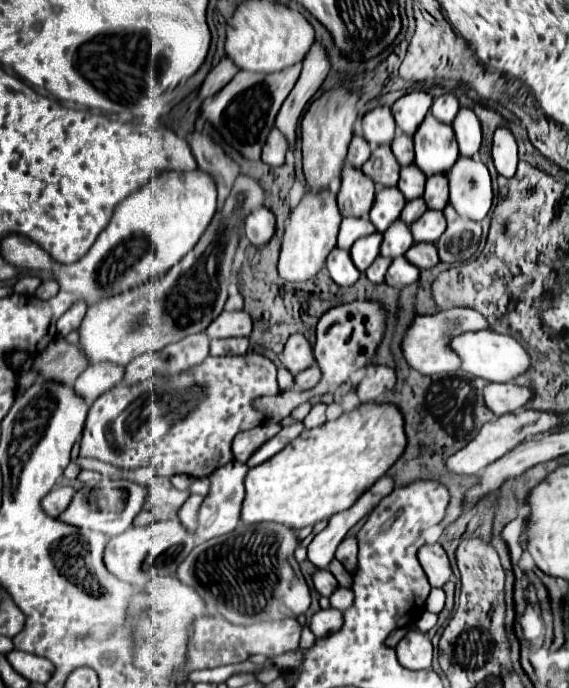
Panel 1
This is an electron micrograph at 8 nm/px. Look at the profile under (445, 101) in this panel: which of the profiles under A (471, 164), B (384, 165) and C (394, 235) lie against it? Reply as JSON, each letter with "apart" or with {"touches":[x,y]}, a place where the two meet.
{"A":"apart","B":"apart","C":"apart"}

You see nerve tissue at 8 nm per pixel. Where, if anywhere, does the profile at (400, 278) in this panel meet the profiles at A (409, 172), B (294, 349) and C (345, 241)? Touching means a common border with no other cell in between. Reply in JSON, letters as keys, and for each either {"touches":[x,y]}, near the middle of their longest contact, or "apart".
{"A":"apart","B":"apart","C":"apart"}

